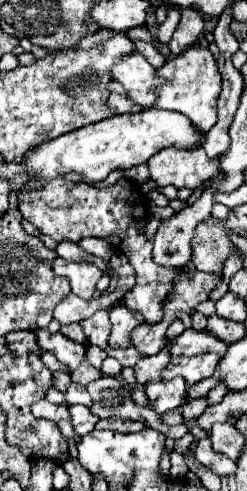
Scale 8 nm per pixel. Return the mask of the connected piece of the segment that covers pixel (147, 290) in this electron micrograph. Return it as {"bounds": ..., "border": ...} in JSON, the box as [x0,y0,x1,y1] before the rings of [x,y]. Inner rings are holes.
{"bounds":[18,179,180,323],"border":[[[54,179],[34,191],[26,191],[20,197],[18,209],[24,219],[34,223],[42,233],[50,235],[56,243],[62,239],[82,241],[84,237],[100,237],[106,239],[112,247],[120,247],[127,255],[130,264],[136,271],[136,285],[124,295],[124,305],[130,311],[138,311],[144,315],[146,323],[158,323],[162,319],[162,303],[172,289],[172,279],[180,269],[160,267],[152,261],[150,241],[142,237],[142,229],[148,221],[148,209],[140,203],[140,193],[134,189],[134,183],[128,179],[120,179],[110,187],[92,187],[86,183],[70,183]],[[142,285],[142,289],[136,289]]]}

